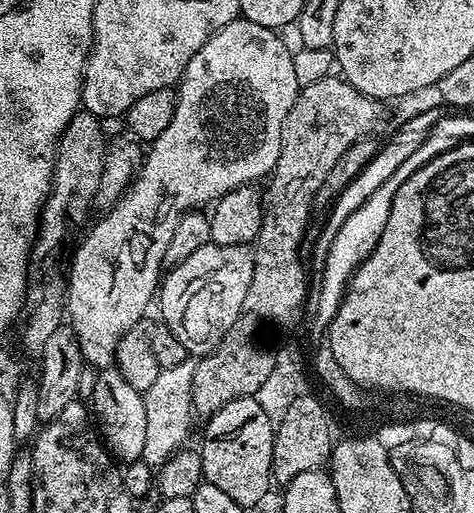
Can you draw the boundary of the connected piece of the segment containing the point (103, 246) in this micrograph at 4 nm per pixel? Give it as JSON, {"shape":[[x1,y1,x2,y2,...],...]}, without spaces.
{"shape":[[239,19,225,25,216,35,212,35,212,39,208,39,208,43,204,43,204,47,200,47,200,51,196,51,196,55,192,55,192,59,186,64,185,69,182,70,182,80,177,82,176,85,178,102,176,103,176,111,172,115,172,123,168,123,168,127,164,127,164,132,155,141,149,142,132,184,123,196,114,205,109,207,108,212,105,214,107,217,100,218,87,231,86,238,82,241,82,246,75,251,74,258,70,261,70,275,68,273,68,284,66,287,65,312,68,314,68,324,74,328,78,336,83,362,87,366,95,365,98,369,106,369,110,365,110,369,106,369,102,374,97,374,94,377,94,391,92,394,94,405,92,404,92,413,96,418,96,428,106,448,110,450,111,454,119,462,125,463,128,461,142,460,144,439,148,436,148,411,144,411,145,396,138,393,136,387,132,387,132,383,128,383,128,379,124,379,124,375,120,370,111,366,115,364,120,339,129,329,134,328,135,325,143,320,142,316,145,315,146,308,152,305,152,302,155,300,160,288,160,278,164,273,162,263,164,251,168,251,168,243,172,239,172,231,176,231,176,223,181,219,183,213,197,210,199,207,209,206,211,203,217,201,219,197,223,197,225,193,232,191,236,187,257,182,259,180,257,177,262,177,262,179,269,178,276,167,276,159,280,155,280,139,282,138,284,119,288,115,288,111,292,107,292,103,296,99,300,88,296,83,294,53,278,37,281,36,273,29,260,27,260,23,252,23,245,19]]}

